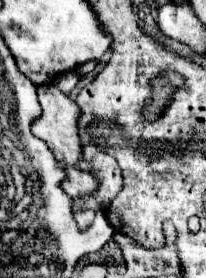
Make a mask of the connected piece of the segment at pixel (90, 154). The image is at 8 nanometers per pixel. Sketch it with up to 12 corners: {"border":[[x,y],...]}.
{"border":[[92,144],[84,160],[98,188],[72,200],[72,214],[106,210],[122,190],[122,174],[112,156]]}

